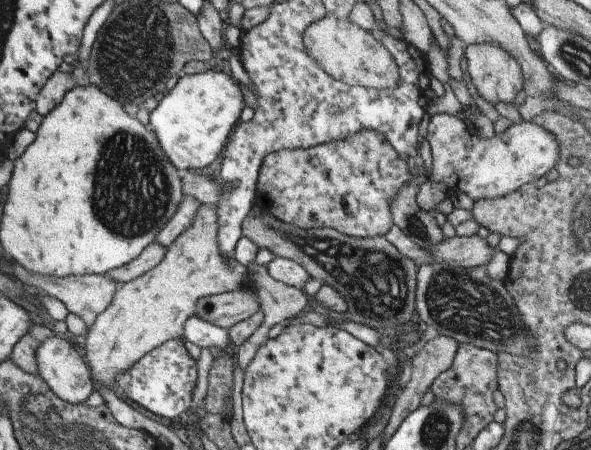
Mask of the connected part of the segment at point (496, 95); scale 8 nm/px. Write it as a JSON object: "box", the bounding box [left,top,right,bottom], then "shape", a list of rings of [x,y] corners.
{"box":[464,44,522,105],"shape":[[[469,44],[464,50],[465,67],[470,81],[478,96],[490,105],[507,103],[513,105],[513,100],[522,89],[521,69],[519,62],[513,61],[509,53],[495,45]]]}

